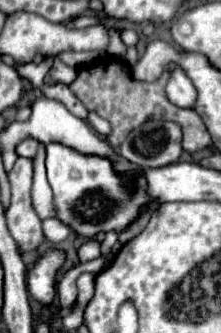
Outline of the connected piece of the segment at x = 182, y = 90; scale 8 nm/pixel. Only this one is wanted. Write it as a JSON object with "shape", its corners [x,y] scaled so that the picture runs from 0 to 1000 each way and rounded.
{"shape":[[[783,204],[774,228],[756,240],[756,294],[819,318],[819,324],[882,324],[882,294],[891,294],[891,270],[873,258],[873,246],[855,240],[855,228],[819,210],[819,204]]]}

